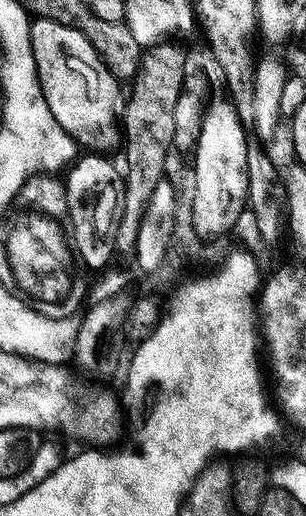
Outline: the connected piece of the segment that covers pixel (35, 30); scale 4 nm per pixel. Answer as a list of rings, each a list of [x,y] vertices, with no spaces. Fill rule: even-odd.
[[[35,18],[30,24],[30,44],[36,57],[38,82],[42,84],[42,95],[48,101],[52,117],[56,117],[56,121],[70,134],[70,138],[79,148],[86,147],[82,149],[89,149],[94,153],[110,153],[124,139],[123,124],[120,122],[124,110],[123,84],[106,68],[84,33],[68,25],[60,25],[51,19]]]

